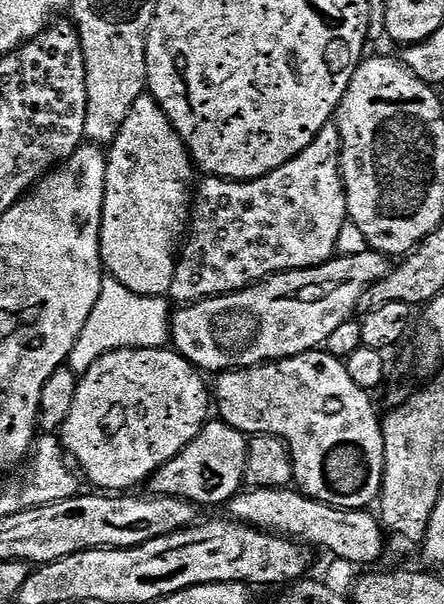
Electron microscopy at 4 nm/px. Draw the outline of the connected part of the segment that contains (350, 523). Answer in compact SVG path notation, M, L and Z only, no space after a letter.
M244 489L241 490L240 494L228 500L226 510L228 510L227 514L235 519L237 523L248 523L252 527L257 527L260 531L279 533L293 541L301 541L306 545L313 543L316 547L325 547L330 553L329 556L345 559L355 565L372 563L384 551L386 532L371 510L344 511L340 507L331 507L325 503L320 503L299 489Z

